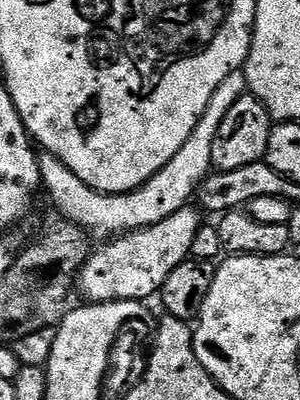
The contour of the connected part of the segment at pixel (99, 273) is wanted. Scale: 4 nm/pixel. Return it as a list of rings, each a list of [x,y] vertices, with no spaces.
[[[190,205],[179,209],[179,213],[171,213],[163,221],[138,231],[129,231],[126,235],[118,235],[102,242],[101,247],[90,254],[87,262],[81,267],[79,291],[90,303],[110,303],[111,301],[131,301],[149,298],[160,292],[163,281],[171,277],[174,269],[179,269],[185,259],[193,254],[195,233],[203,226],[202,212]]]

